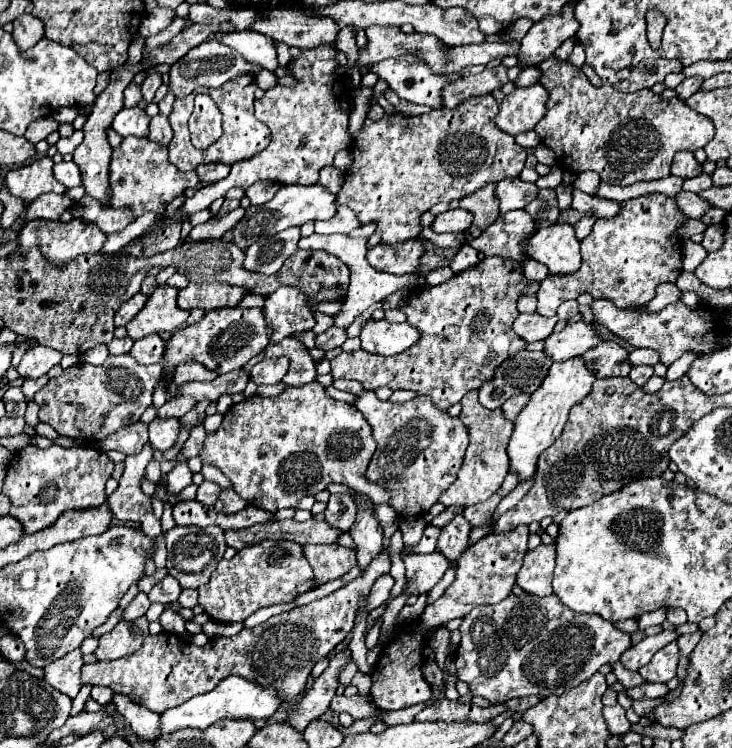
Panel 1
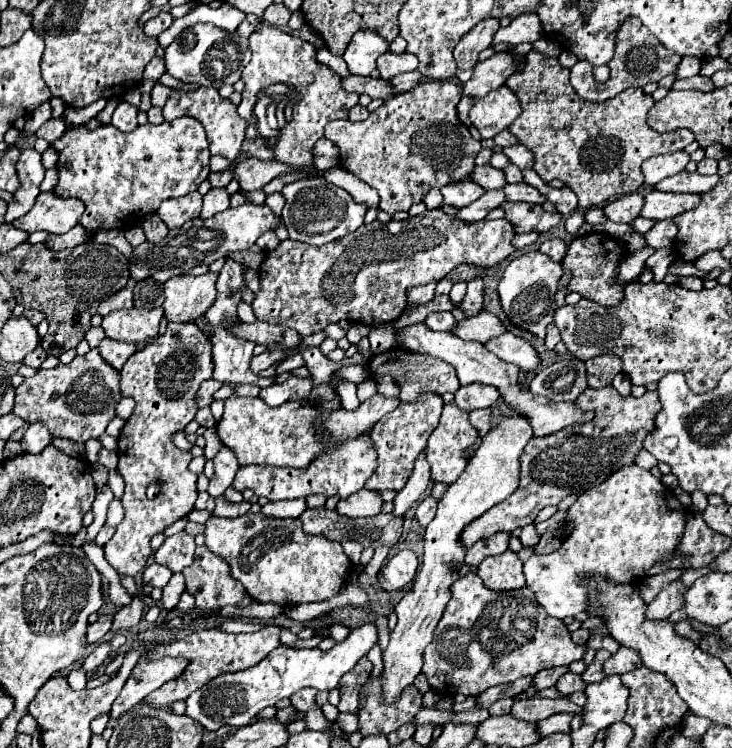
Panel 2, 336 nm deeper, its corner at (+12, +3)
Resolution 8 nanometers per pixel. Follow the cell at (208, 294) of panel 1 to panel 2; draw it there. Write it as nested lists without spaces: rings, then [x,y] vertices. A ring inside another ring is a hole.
[[[215,273],[199,277],[177,275],[165,281],[165,317],[169,321],[197,321],[215,301]]]

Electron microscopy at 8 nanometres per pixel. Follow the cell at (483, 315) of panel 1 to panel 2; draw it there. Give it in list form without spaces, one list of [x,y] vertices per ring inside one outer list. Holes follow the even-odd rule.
[[[388,350],[385,353],[379,353],[379,355],[373,355],[367,363],[367,371],[369,371],[369,379],[371,381],[379,381],[381,377],[389,375],[393,377],[393,381],[399,385],[401,389],[401,401],[415,401],[421,393],[437,393],[437,395],[443,395],[447,391],[455,393],[461,385],[459,385],[459,379],[455,375],[455,369],[453,366],[436,359],[434,357],[412,353],[406,351],[406,357],[403,357],[403,353],[398,352],[398,361],[395,361],[395,351]]]

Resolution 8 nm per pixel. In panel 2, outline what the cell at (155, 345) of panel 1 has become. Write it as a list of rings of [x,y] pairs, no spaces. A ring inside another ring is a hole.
[[[103,339],[99,343],[99,351],[103,353],[103,359],[107,363],[111,363],[115,369],[121,369],[125,365],[125,361],[137,351],[137,345],[115,341],[115,339]]]

